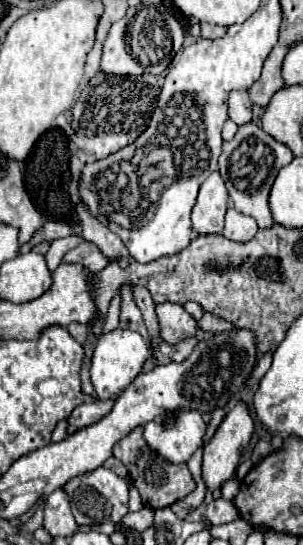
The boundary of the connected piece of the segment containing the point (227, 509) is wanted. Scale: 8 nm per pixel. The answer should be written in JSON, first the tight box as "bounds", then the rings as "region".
{"bounds":[206,498,238,524],"region":[[[214,498],[214,500],[208,504],[206,518],[208,518],[212,524],[226,524],[226,522],[236,520],[236,518],[238,518],[238,512],[236,512],[234,504],[230,504],[228,500],[224,500],[224,498]]]}

